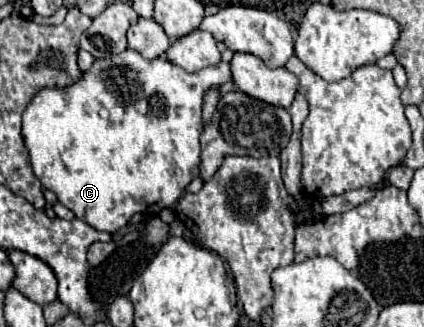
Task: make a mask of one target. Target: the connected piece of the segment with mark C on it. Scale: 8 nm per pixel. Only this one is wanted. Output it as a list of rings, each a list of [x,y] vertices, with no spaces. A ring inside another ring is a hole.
[[[124,50],[110,60],[96,60],[92,68],[82,74],[80,82],[64,88],[38,90],[26,106],[22,136],[30,152],[34,176],[44,188],[52,190],[58,202],[70,208],[76,218],[100,232],[112,234],[124,228],[136,212],[160,214],[164,208],[178,202],[184,188],[196,176],[196,170],[200,170],[204,96],[208,90],[218,90],[228,80],[232,80],[232,74],[226,62],[198,72],[186,72],[164,58],[148,62],[134,50]]]

